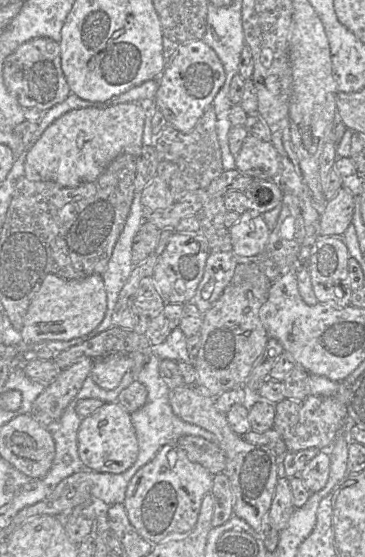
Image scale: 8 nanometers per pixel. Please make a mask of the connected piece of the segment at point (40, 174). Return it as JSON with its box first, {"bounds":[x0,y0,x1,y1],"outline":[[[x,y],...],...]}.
{"bounds":[24,102,145,187],"outline":[[[136,102],[102,109],[71,110],[48,126],[28,149],[24,160],[24,177],[31,181],[51,181],[65,187],[92,182],[118,156],[141,155],[145,121],[145,109],[141,103]]]}

